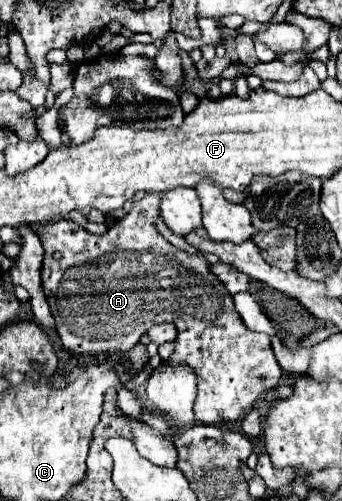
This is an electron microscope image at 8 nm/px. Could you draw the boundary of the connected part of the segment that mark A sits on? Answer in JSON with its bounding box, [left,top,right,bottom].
[34,194,282,424]

